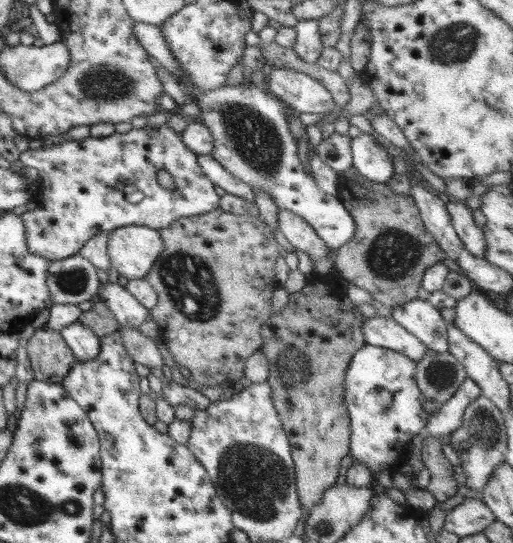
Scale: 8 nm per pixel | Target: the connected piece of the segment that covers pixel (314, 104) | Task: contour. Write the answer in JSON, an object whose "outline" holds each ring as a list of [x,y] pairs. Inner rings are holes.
{"outline":[[[275,67],[265,81],[273,94],[300,113],[329,115],[337,108],[325,86],[304,72]]]}

